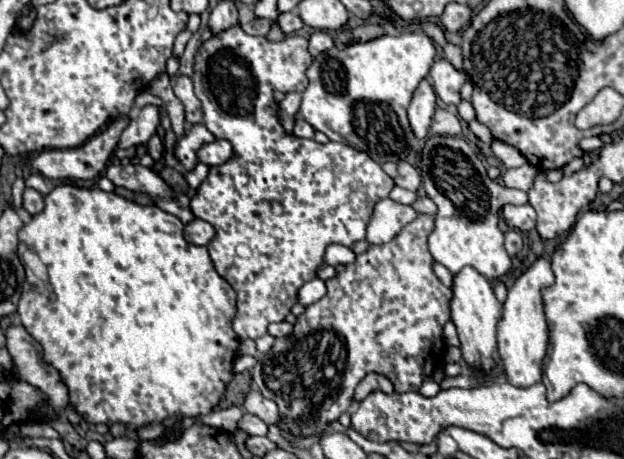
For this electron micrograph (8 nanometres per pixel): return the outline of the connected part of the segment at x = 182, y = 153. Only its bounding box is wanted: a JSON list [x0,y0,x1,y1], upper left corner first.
[174,124,214,170]

